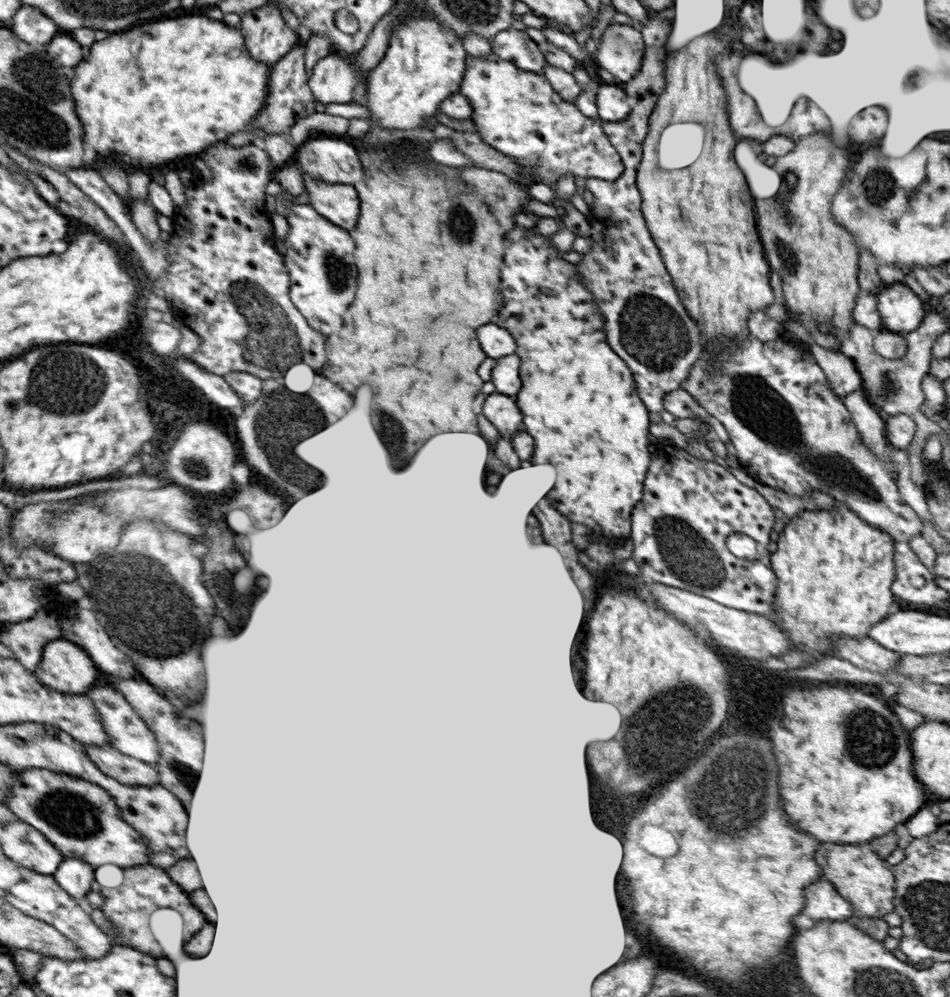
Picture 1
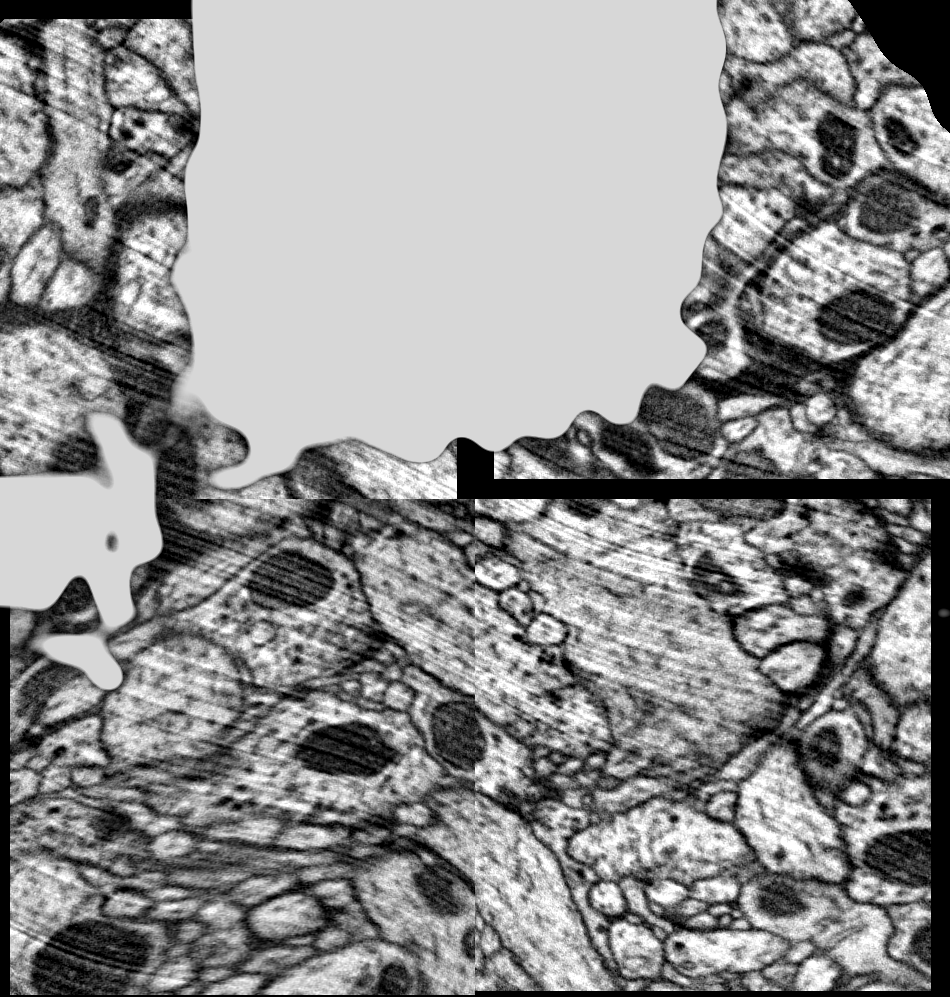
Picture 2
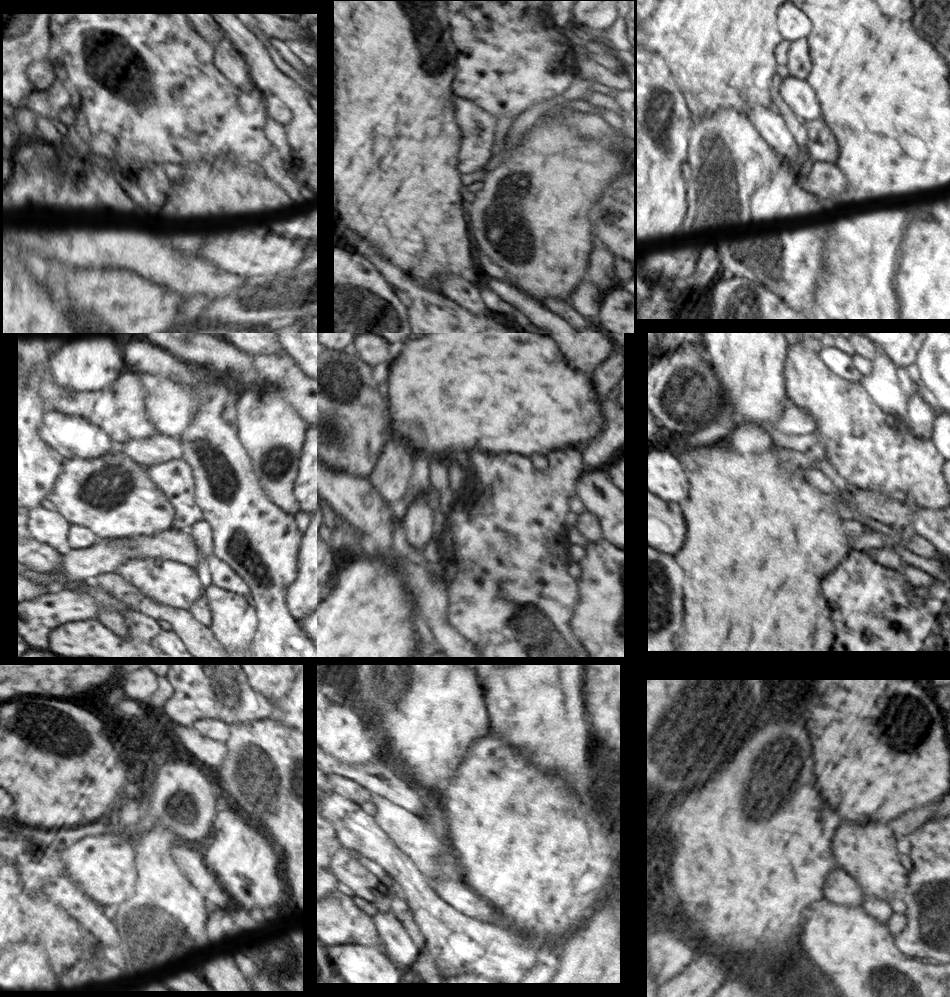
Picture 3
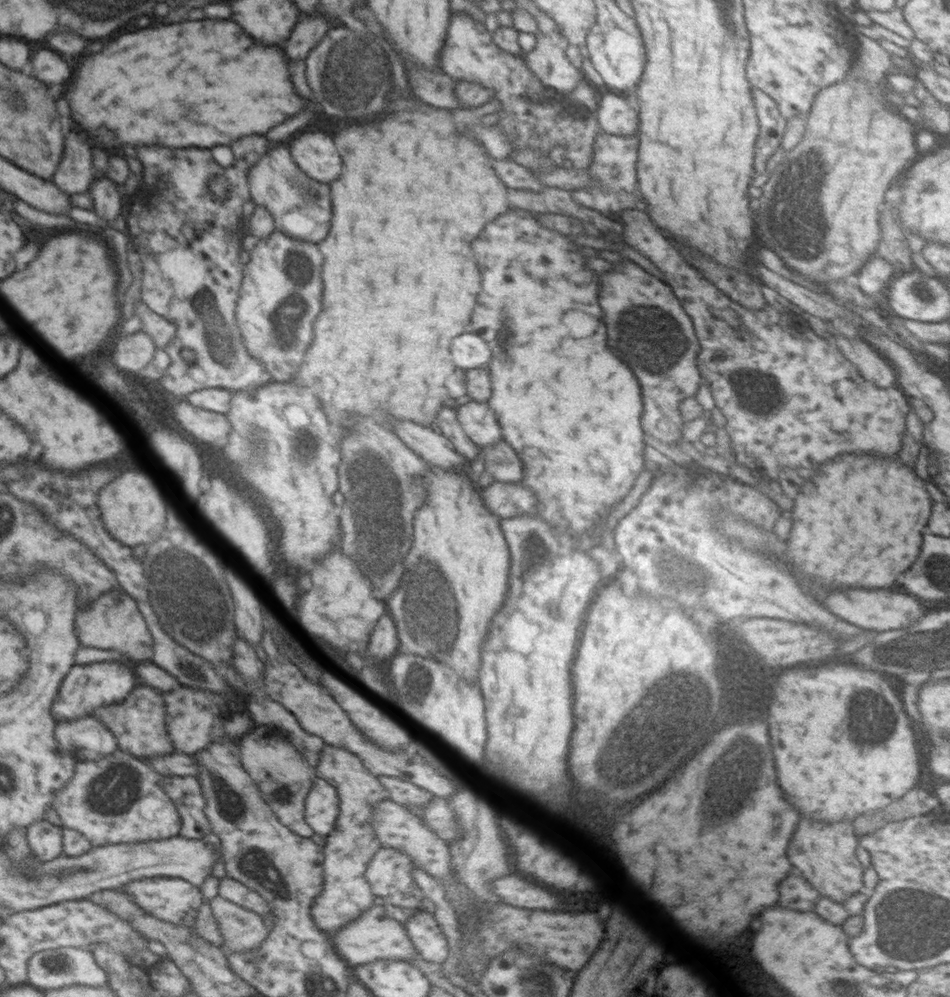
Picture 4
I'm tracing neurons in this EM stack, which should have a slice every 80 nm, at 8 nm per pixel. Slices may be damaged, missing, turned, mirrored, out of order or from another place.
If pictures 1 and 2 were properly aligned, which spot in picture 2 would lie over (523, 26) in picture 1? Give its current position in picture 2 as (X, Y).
(724, 911)

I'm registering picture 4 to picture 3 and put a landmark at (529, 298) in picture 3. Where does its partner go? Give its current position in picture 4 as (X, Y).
(819, 296)

